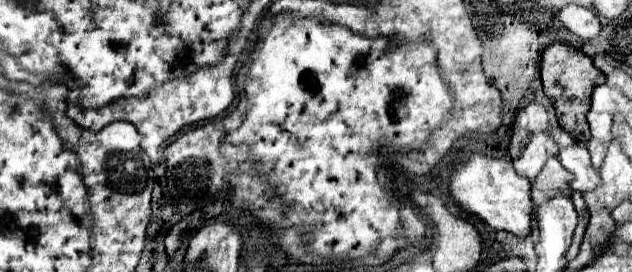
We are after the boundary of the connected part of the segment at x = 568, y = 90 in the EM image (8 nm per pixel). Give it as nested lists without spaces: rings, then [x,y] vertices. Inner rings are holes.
[[[553,44],[545,48],[543,60],[541,60],[541,80],[543,80],[543,92],[553,102],[555,114],[559,120],[559,126],[575,140],[575,142],[587,142],[589,140],[589,124],[587,124],[587,112],[591,104],[591,94],[595,86],[605,82],[605,74],[599,72],[593,66],[593,60],[585,56],[583,52],[567,46],[567,44]]]

